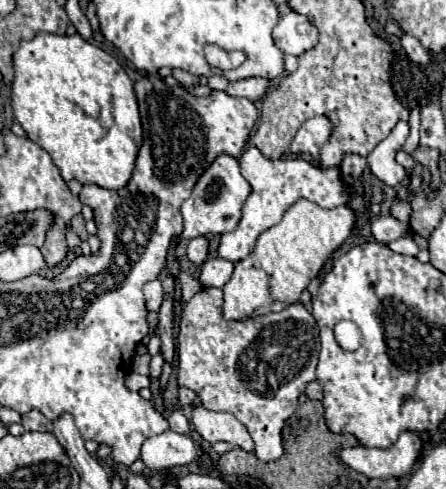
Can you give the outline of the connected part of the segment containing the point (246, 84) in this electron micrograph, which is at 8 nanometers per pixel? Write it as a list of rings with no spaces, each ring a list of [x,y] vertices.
[[[250,77],[250,79],[240,79],[236,83],[230,83],[226,93],[232,97],[246,97],[250,101],[256,101],[266,93],[266,87],[268,87],[268,79]]]

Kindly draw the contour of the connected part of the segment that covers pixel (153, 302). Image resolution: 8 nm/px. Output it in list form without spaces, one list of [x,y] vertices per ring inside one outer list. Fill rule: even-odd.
[[[156,279],[156,281],[150,281],[150,283],[146,283],[146,285],[144,285],[146,307],[148,307],[150,311],[158,311],[158,309],[160,309],[162,295],[164,295],[164,291],[162,291],[162,285],[160,285],[160,281],[158,281],[158,279]]]

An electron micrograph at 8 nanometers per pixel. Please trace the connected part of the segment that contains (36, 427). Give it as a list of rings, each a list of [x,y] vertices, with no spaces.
[[[28,411],[28,415],[22,415],[22,427],[26,431],[52,433],[52,421],[48,421],[40,411]]]

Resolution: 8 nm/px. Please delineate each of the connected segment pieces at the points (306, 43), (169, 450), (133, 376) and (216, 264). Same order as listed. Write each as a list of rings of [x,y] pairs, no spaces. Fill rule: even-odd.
[[[290,11],[288,15],[280,17],[278,25],[272,31],[272,39],[282,53],[302,55],[316,45],[318,31],[312,27],[312,23],[308,23],[308,19],[304,19],[304,15]]]
[[[166,431],[164,435],[156,435],[144,441],[140,459],[150,471],[166,471],[190,463],[194,455],[196,449],[188,435]]]
[[[128,373],[125,377],[125,385],[130,391],[139,392],[143,388],[149,388],[151,379],[146,375],[138,375],[138,373]]]
[[[206,259],[200,269],[198,281],[202,283],[202,287],[224,287],[232,277],[232,269],[234,265],[224,259]]]

